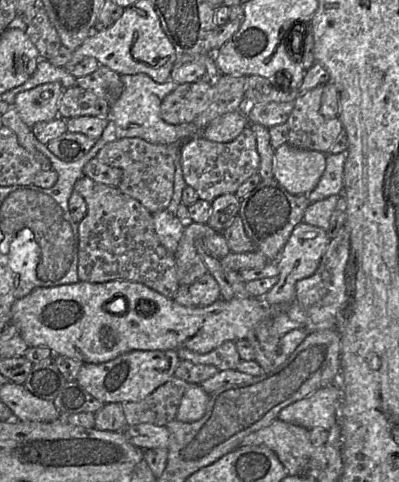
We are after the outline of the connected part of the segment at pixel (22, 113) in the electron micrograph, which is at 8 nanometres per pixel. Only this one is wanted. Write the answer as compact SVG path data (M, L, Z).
M59 82L39 85L19 93L13 103L22 121L32 128L42 121L50 121L58 116L59 103L65 88Z

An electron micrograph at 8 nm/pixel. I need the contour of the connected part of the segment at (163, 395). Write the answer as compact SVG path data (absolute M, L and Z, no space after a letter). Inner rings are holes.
M173 376L143 400L121 403L127 427L141 423L166 426L176 419L182 397L189 385Z

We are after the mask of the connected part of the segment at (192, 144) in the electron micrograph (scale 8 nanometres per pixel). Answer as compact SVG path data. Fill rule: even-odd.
M247 126L230 142L213 142L202 135L194 136L182 144L180 164L186 185L197 192L199 199L211 203L218 196L234 194L243 182L258 173L260 157L255 134Z

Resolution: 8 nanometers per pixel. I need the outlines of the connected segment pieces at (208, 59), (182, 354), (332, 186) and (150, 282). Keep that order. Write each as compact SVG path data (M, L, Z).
M201 55L191 62L174 66L170 79L181 85L184 83L212 83L219 75L214 55Z
M226 341L206 354L199 354L187 348L180 348L177 352L180 360L187 360L193 364L213 365L219 371L237 370L241 361L236 343L233 341Z
M347 151L326 154L326 167L316 187L307 194L311 203L343 192L344 165Z
M86 175L77 180L74 191L86 201L87 213L78 223L78 278L79 281L103 283L113 280L127 280L141 283L152 290L173 299L179 283L176 276L175 255L169 253L161 244L154 226L153 213L136 199L123 194L119 187L96 182Z

